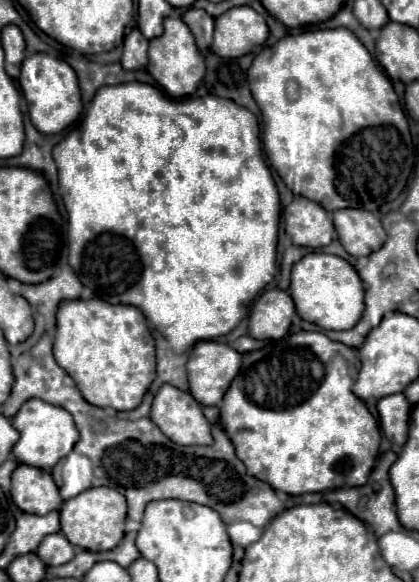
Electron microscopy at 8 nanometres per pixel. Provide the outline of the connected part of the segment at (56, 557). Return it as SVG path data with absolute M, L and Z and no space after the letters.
M52 533L44 537L44 541L38 545L36 555L46 563L46 565L64 565L74 557L74 547L68 543L68 539L62 533Z

